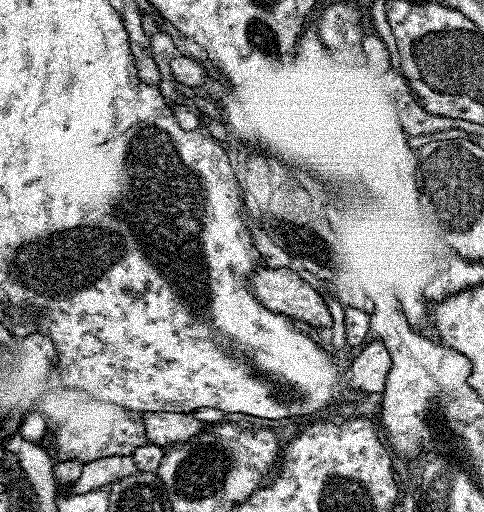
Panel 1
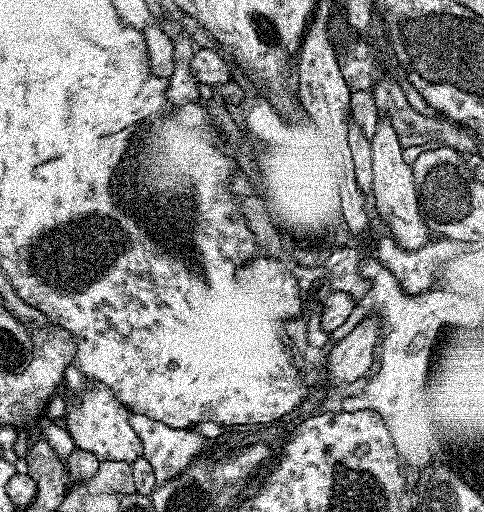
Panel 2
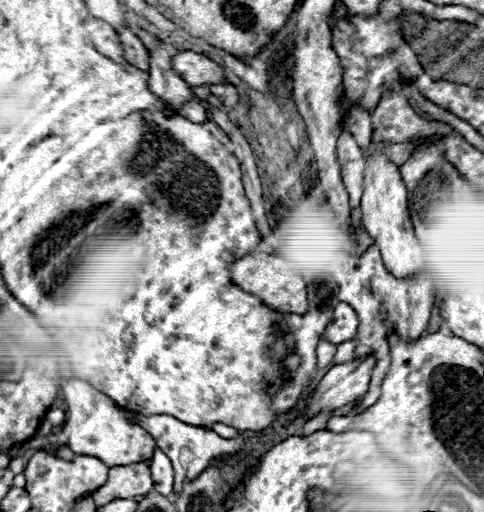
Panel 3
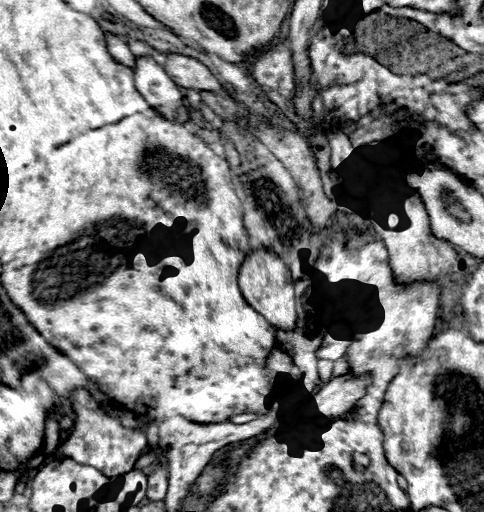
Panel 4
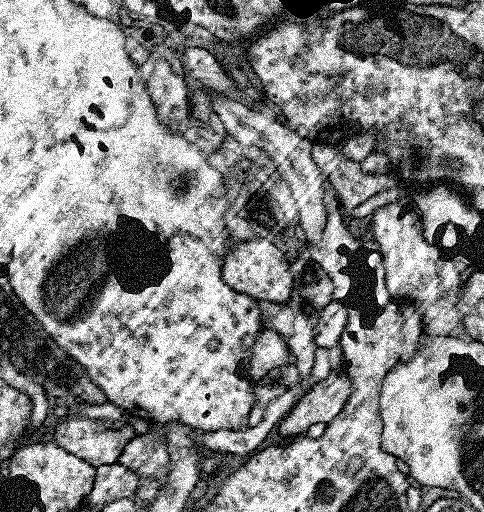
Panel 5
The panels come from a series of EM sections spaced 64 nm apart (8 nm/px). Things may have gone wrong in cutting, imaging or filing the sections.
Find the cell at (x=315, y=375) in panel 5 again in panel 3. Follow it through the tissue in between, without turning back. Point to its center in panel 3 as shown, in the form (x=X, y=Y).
(x=326, y=353)

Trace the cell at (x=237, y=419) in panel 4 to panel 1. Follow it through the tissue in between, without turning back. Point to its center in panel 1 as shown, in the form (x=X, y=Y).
(x=205, y=414)

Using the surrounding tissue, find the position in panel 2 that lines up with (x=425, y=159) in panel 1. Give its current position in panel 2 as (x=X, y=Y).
(x=417, y=170)

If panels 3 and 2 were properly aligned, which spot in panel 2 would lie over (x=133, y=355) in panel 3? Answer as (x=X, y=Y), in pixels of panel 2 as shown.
(x=151, y=358)

